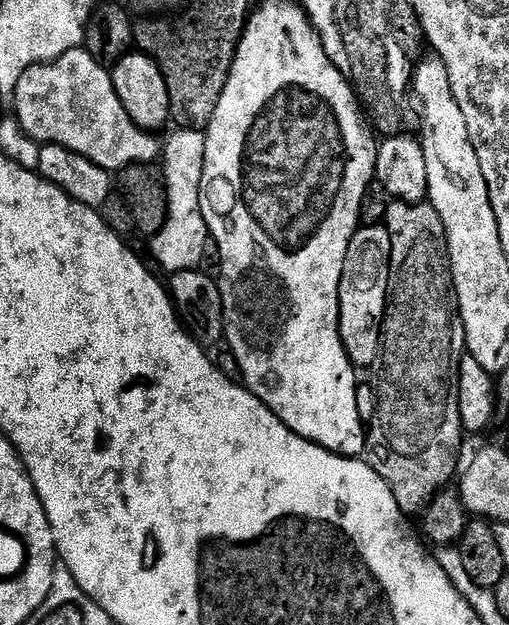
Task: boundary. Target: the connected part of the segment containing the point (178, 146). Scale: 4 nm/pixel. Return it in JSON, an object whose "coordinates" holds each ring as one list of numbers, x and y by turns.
{"coordinates":[[176,128,173,131,164,146,164,170,162,169,162,181,168,192,168,212,164,227,150,238,152,254,156,257,157,264,165,266,168,272,197,269,204,258,204,249,210,246,208,225,200,207,206,140,198,130]]}

